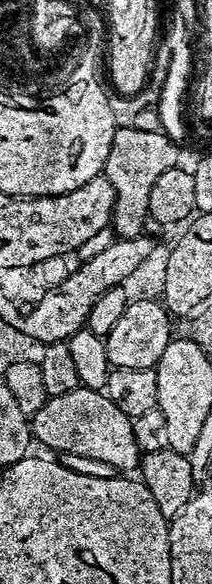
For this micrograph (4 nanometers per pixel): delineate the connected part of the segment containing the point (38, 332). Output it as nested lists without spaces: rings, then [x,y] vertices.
[[[115,237],[114,242],[104,248],[104,252],[97,253],[87,262],[75,265],[66,280],[44,292],[44,296],[29,307],[30,312],[23,313],[18,325],[20,330],[43,344],[69,340],[77,330],[83,329],[89,323],[96,300],[100,300],[104,292],[121,287],[125,278],[132,277],[149,260],[154,242],[146,237]]]

